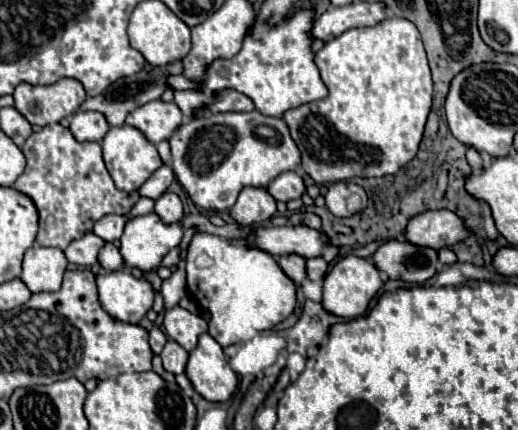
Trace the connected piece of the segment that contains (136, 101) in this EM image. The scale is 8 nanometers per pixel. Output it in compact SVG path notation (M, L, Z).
M173 61L165 67L149 67L149 69L141 69L139 73L131 75L131 77L125 77L125 79L119 79L117 83L109 85L101 95L97 97L89 97L81 107L83 109L89 109L89 111L101 111L105 117L107 117L107 123L111 127L115 125L123 125L125 123L125 117L135 111L137 107L153 101L153 99L159 99L165 89L167 89L167 77L169 75L181 75L183 73L183 63L181 61Z

